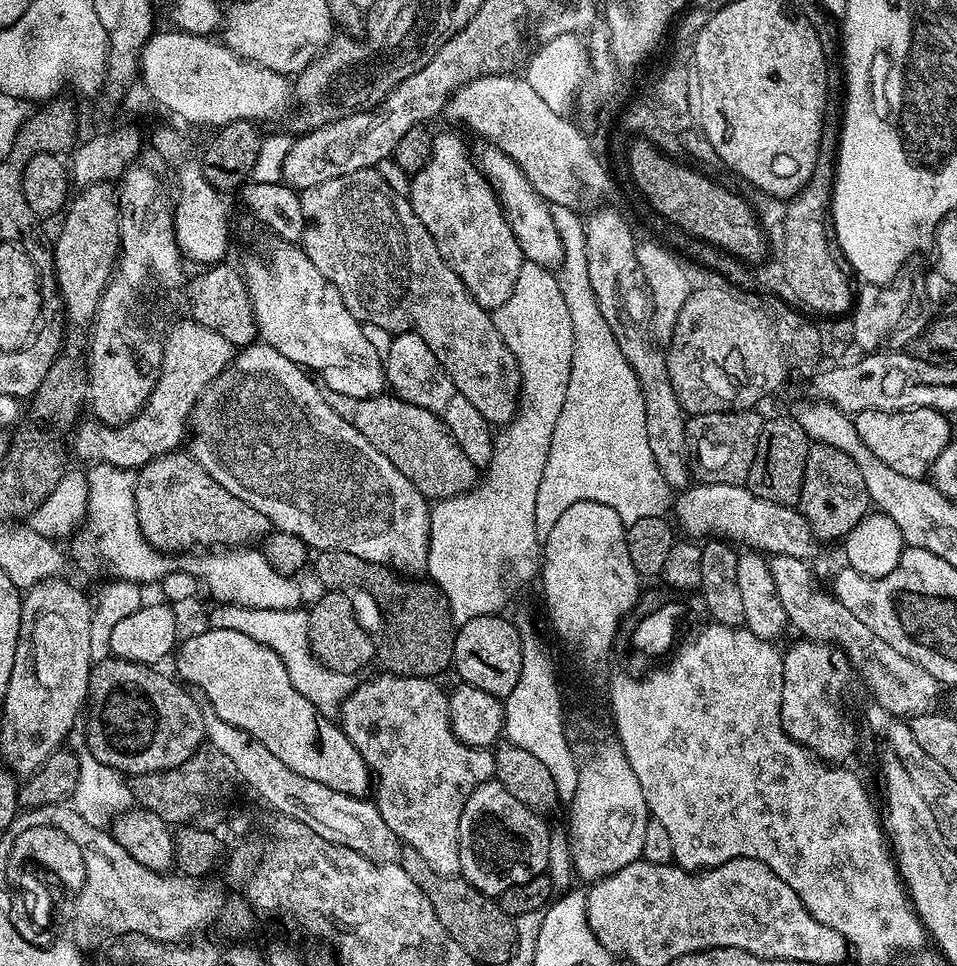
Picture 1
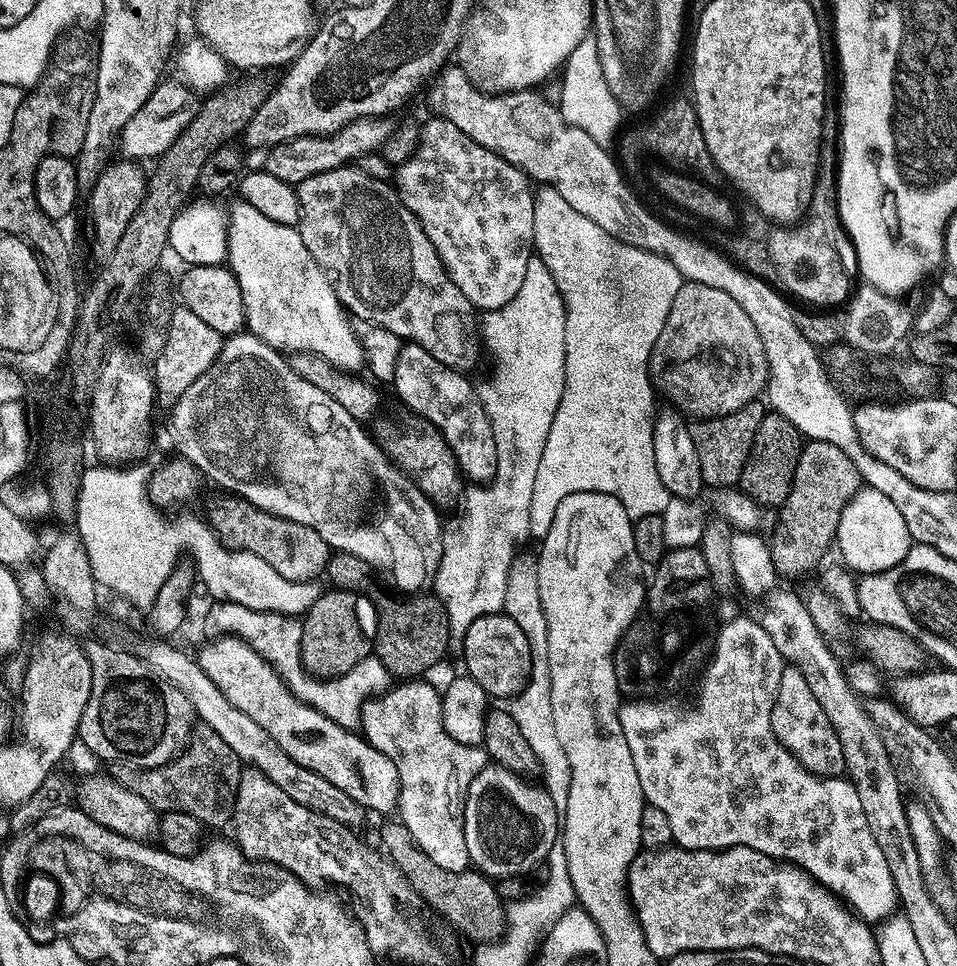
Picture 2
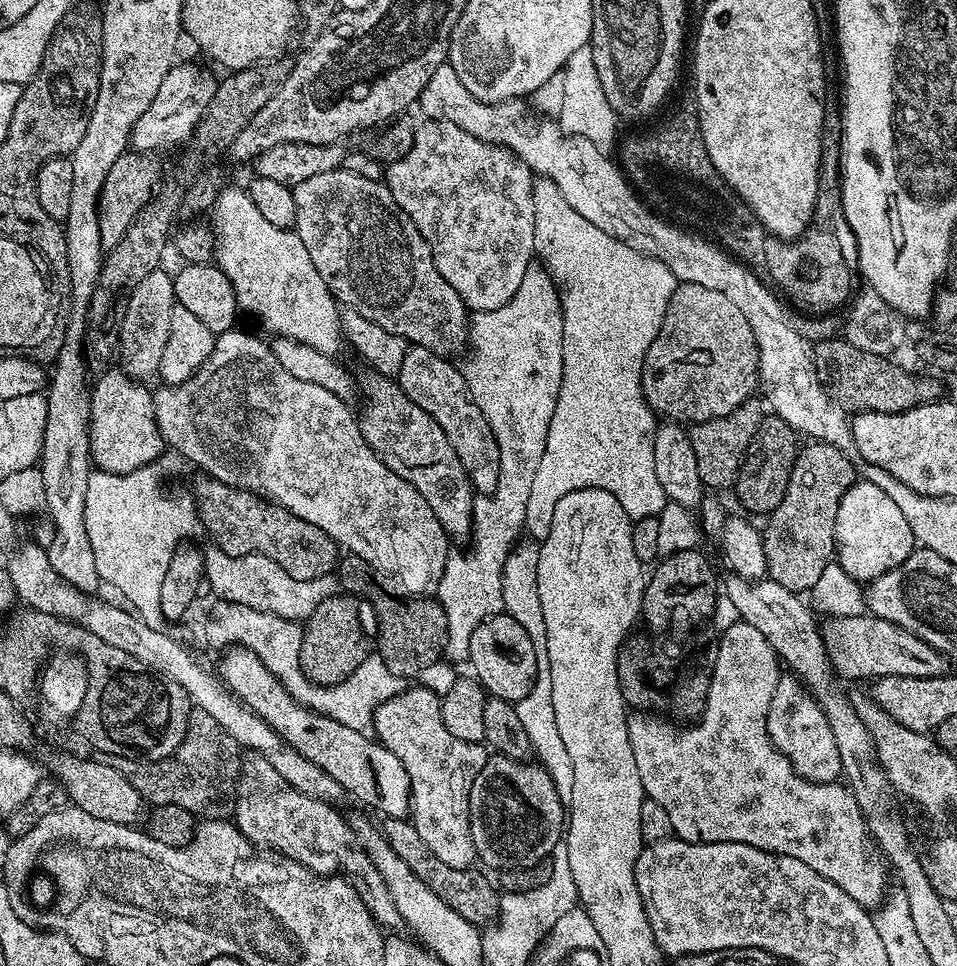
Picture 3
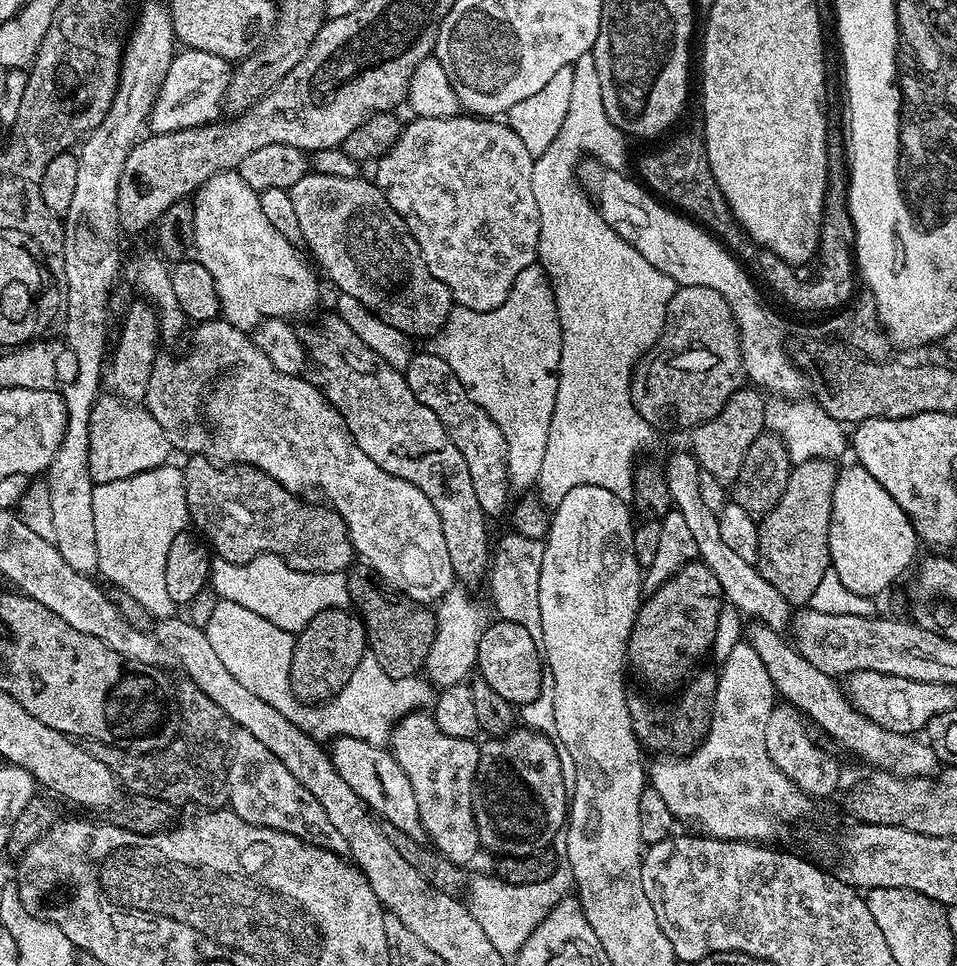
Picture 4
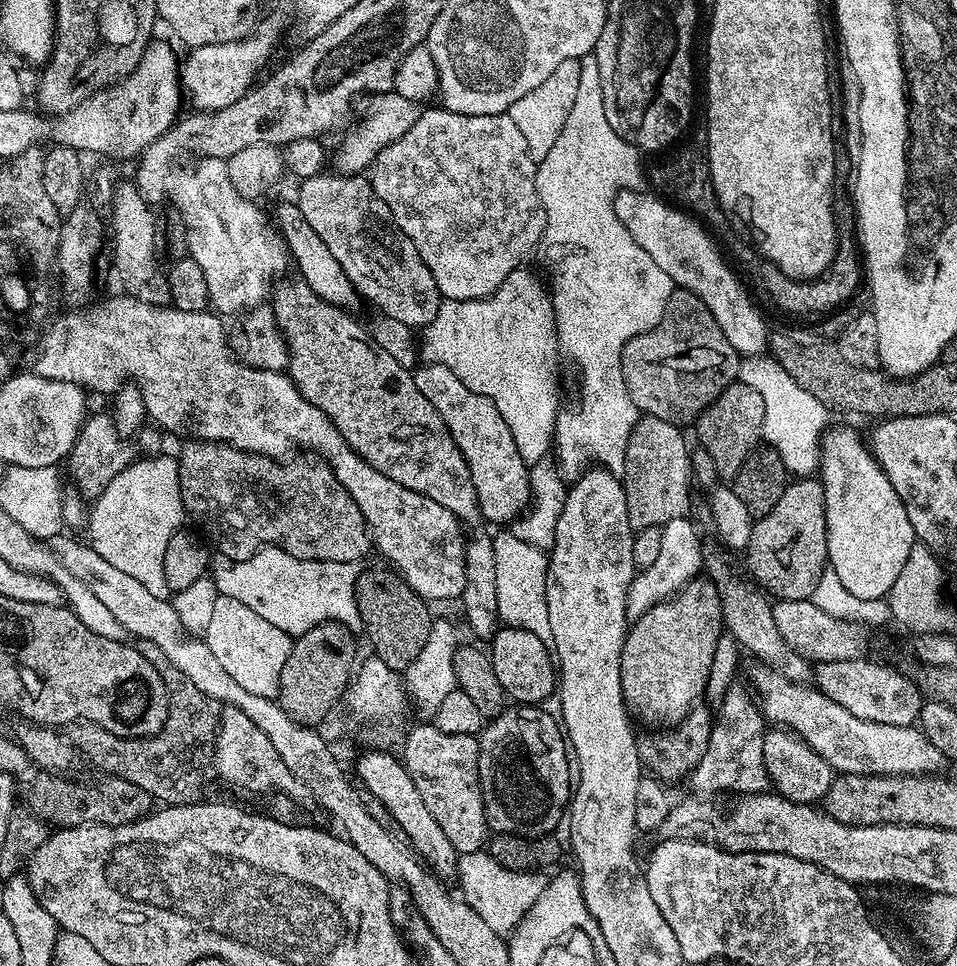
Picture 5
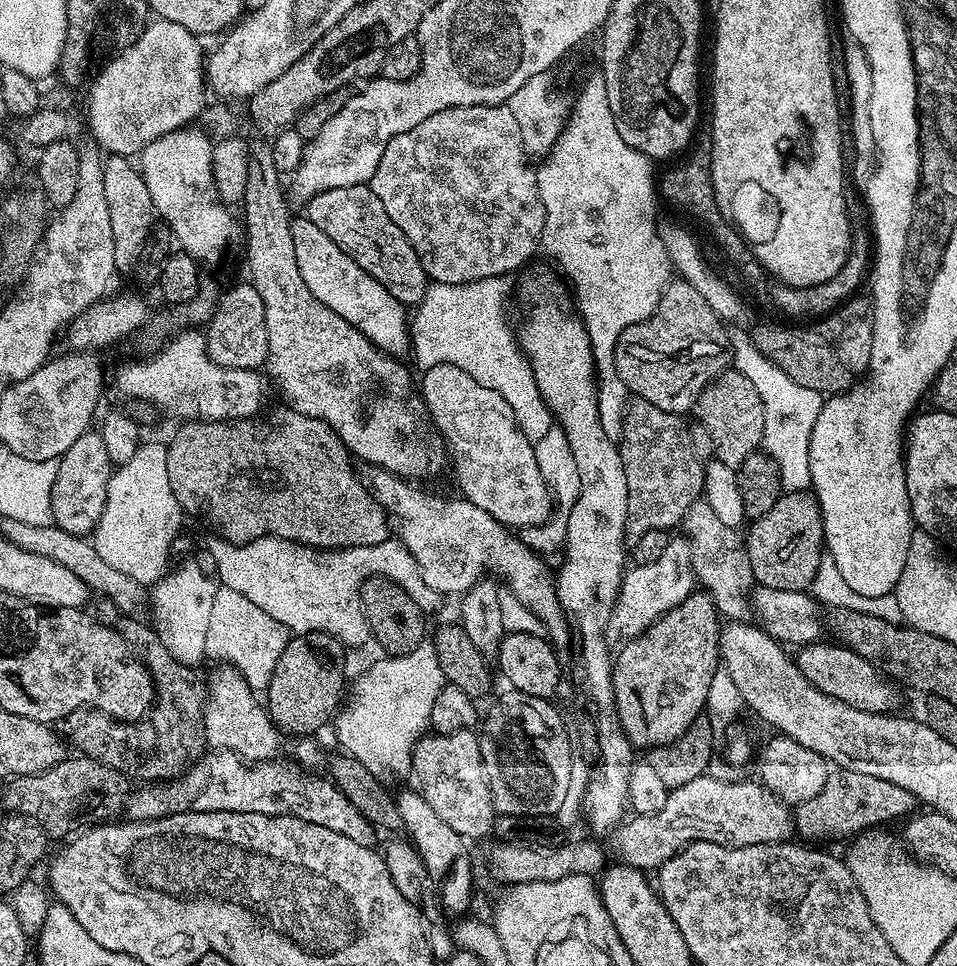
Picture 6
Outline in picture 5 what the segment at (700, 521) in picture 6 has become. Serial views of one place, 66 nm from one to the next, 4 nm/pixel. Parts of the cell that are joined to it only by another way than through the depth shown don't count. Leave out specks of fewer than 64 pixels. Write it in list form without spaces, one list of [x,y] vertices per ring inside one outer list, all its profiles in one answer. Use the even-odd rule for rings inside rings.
[[[709,559],[706,564],[711,579],[716,581],[716,588],[722,598],[722,610],[724,611],[724,627],[727,635],[735,638],[741,649],[753,652],[757,661],[763,662],[773,672],[781,672],[788,680],[796,684],[804,684],[811,681],[814,676],[814,668],[807,660],[803,660],[786,642],[782,642],[782,634],[778,634],[778,622],[773,605],[767,599],[759,600],[746,585],[732,577],[732,572],[720,560]]]

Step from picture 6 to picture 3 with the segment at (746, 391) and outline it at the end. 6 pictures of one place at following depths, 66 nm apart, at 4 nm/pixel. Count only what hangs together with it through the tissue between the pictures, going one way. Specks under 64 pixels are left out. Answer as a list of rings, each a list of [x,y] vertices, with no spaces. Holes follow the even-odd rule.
[[[753,398],[742,402],[738,410],[730,410],[730,414],[722,418],[691,425],[688,437],[694,446],[694,458],[698,458],[698,478],[702,478],[705,489],[731,489],[735,485],[744,455],[750,446],[750,438],[754,438],[758,431],[758,422],[762,422],[766,415],[765,405],[761,401],[760,405],[758,400]]]

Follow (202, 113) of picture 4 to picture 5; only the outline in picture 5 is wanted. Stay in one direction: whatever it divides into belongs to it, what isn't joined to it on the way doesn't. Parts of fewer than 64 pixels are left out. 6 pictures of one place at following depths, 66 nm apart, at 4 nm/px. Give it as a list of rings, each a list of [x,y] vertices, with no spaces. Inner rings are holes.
[[[264,18],[242,40],[191,49],[187,53],[189,56],[184,56],[179,65],[179,82],[187,103],[189,100],[193,104],[191,107],[201,112],[213,112],[222,110],[222,106],[230,106],[230,102],[238,102],[238,98],[242,98],[253,87],[257,79],[256,72],[267,66],[279,40],[279,26]]]

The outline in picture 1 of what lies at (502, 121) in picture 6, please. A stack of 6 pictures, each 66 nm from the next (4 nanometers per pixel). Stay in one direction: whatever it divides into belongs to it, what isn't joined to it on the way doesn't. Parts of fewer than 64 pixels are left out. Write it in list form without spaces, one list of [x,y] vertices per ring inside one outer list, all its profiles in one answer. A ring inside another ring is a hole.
[[[437,131],[433,135],[432,152],[425,165],[412,176],[407,197],[418,222],[426,226],[442,258],[452,267],[454,274],[458,274],[471,296],[489,310],[502,306],[502,302],[510,298],[514,282],[518,282],[518,270],[522,270],[526,261],[488,177],[476,167],[470,152],[464,149],[463,142],[454,133]]]

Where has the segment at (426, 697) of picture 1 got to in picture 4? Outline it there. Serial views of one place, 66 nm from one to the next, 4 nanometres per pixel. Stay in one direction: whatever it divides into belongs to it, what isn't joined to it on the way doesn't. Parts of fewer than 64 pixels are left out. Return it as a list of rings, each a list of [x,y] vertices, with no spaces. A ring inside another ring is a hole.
[[[427,711],[407,712],[392,728],[390,751],[398,766],[414,786],[418,814],[431,847],[450,862],[461,866],[481,851],[478,830],[474,822],[472,792],[478,787],[476,771],[480,744],[466,738],[450,738],[438,730],[438,722]]]

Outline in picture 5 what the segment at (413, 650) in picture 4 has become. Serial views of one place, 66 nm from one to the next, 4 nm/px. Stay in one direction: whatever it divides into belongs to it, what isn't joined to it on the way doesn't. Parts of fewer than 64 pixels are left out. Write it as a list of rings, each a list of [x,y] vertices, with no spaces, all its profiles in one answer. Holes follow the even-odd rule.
[[[365,567],[361,571],[356,584],[357,608],[363,624],[362,632],[368,635],[368,640],[372,643],[371,651],[382,662],[386,662],[386,666],[393,672],[400,674],[412,665],[414,658],[418,658],[422,646],[426,646],[434,616],[433,613],[428,613],[429,605],[426,601],[399,574],[387,567],[384,568]]]

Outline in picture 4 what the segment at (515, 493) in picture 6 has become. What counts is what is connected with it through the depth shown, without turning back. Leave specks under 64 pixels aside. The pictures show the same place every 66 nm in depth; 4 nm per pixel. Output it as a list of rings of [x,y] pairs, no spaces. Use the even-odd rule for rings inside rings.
[[[431,350],[420,352],[412,361],[408,368],[403,369],[406,382],[410,390],[414,390],[414,398],[422,402],[422,406],[430,406],[434,414],[438,414],[438,422],[448,431],[448,437],[462,450],[462,458],[466,458],[466,466],[470,470],[470,478],[474,482],[474,494],[478,498],[478,506],[482,506],[485,517],[493,518],[508,504],[508,447],[506,438],[502,430],[470,398],[470,394],[458,382],[454,370],[446,366],[446,362],[441,356],[435,356]]]

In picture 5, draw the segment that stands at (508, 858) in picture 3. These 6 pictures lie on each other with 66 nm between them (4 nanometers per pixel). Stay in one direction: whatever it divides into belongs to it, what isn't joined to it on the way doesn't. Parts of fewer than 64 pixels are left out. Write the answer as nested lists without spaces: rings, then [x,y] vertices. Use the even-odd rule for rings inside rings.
[[[508,706],[497,716],[491,717],[479,733],[480,757],[478,758],[478,774],[480,775],[480,793],[484,796],[484,813],[489,829],[493,833],[505,832],[508,838],[544,838],[547,832],[552,832],[560,824],[560,819],[565,819],[566,809],[570,804],[570,797],[574,791],[574,768],[570,763],[570,748],[566,743],[565,733],[558,723],[557,717],[552,716],[540,706]]]

